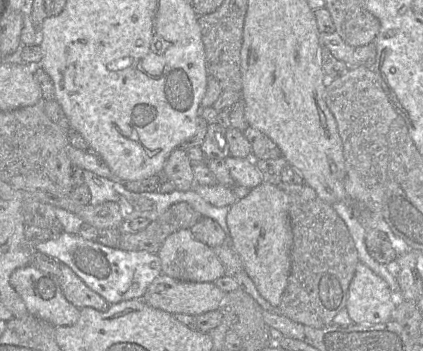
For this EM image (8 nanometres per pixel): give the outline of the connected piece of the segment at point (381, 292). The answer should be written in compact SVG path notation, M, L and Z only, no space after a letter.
M359 262L348 288L345 309L353 323L379 324L391 320L398 298L387 282Z

